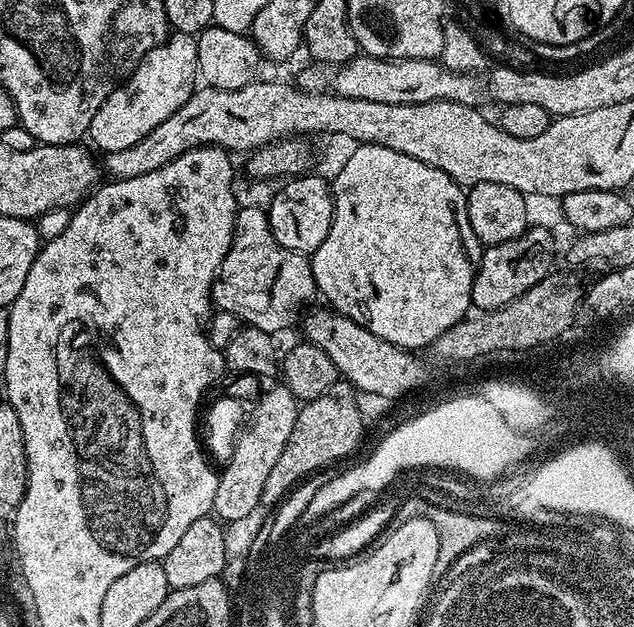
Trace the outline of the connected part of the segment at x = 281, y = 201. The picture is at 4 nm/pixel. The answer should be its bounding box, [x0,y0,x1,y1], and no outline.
[266,174,332,254]

